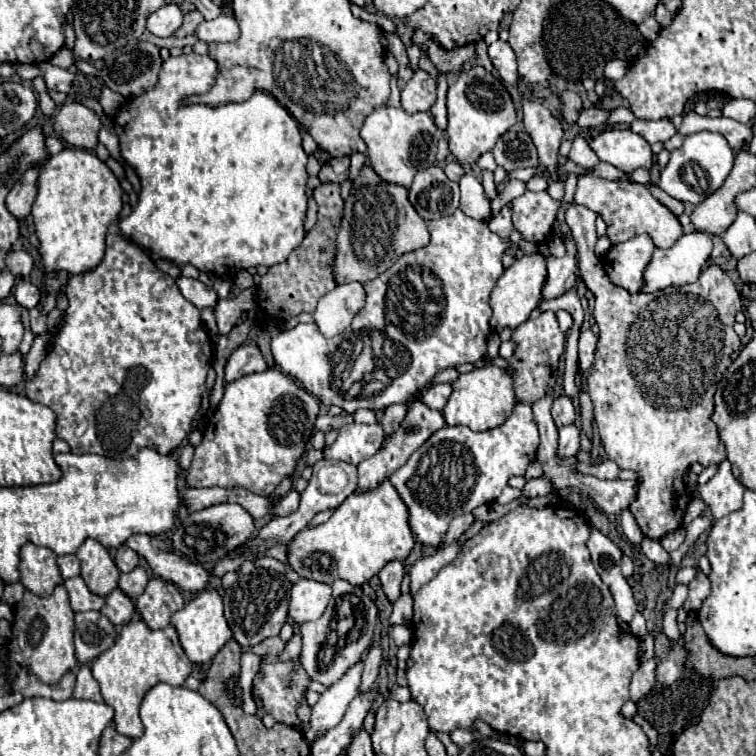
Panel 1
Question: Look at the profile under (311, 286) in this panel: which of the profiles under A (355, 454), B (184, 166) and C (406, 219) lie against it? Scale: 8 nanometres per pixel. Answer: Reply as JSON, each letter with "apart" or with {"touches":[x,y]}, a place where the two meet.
{"A":"apart","B":{"touches":[289,254]},"C":{"touches":[335,244]}}

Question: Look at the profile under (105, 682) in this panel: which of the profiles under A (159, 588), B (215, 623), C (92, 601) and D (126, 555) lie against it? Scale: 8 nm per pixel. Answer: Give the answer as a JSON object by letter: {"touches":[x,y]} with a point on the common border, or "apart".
{"A":{"touches":[153,628]},"B":{"touches":[180,644]},"C":"apart","D":"apart"}

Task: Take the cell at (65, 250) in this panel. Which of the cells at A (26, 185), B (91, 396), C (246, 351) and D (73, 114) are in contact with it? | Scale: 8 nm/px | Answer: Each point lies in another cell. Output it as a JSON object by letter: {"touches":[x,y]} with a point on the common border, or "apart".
{"A":{"touches":[37,188]},"B":{"touches":[102,257]},"C":"apart","D":{"touches":[81,148]}}

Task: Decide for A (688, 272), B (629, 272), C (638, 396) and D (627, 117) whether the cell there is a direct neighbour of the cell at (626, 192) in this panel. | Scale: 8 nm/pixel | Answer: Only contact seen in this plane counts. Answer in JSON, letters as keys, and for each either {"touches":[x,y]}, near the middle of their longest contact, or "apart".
{"A":{"touches":[672,245]},"B":{"touches":[635,236]},"C":{"touches":[585,205]},"D":"apart"}

